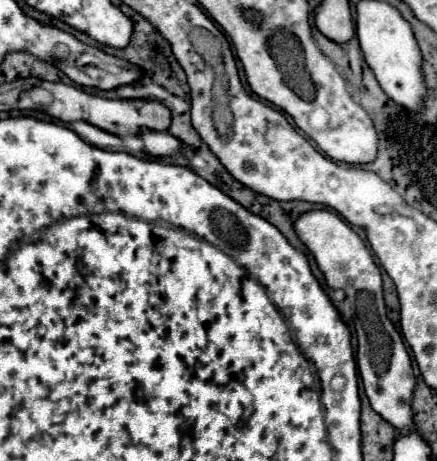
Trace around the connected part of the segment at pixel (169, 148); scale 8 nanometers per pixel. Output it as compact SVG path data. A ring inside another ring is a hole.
M143 129L141 133L141 139L145 143L145 151L149 155L155 155L155 157L163 157L163 155L169 155L177 149L181 149L181 141L175 139L171 133L163 131L163 133L157 133L157 131L149 131L149 129Z

